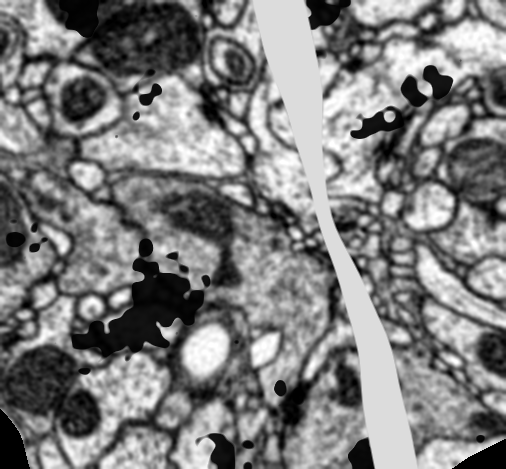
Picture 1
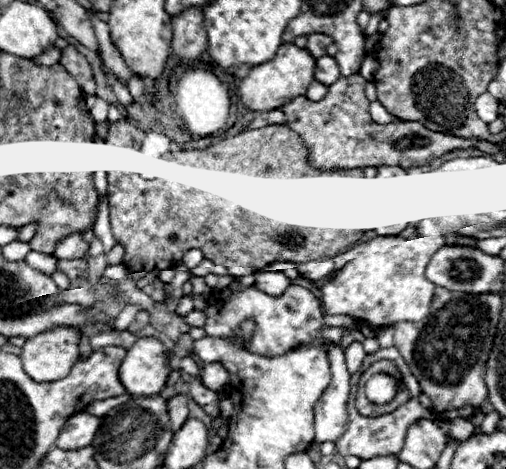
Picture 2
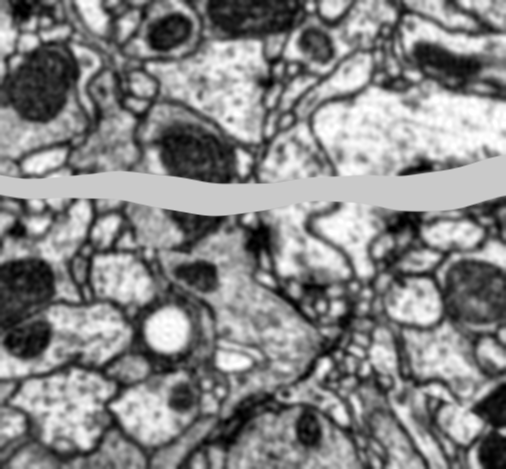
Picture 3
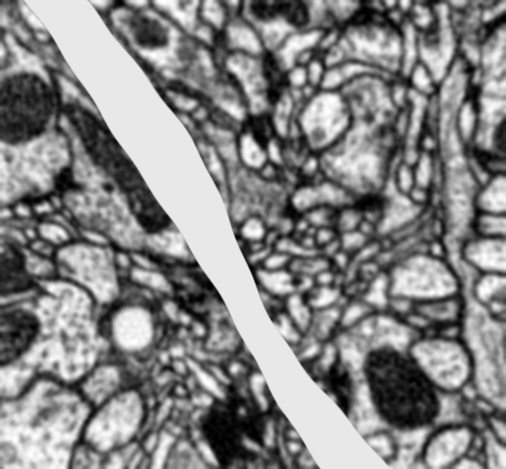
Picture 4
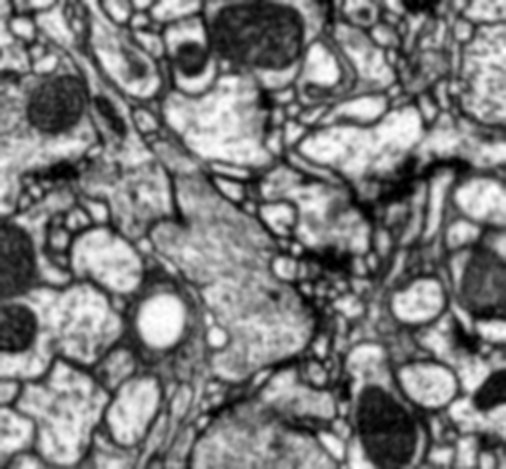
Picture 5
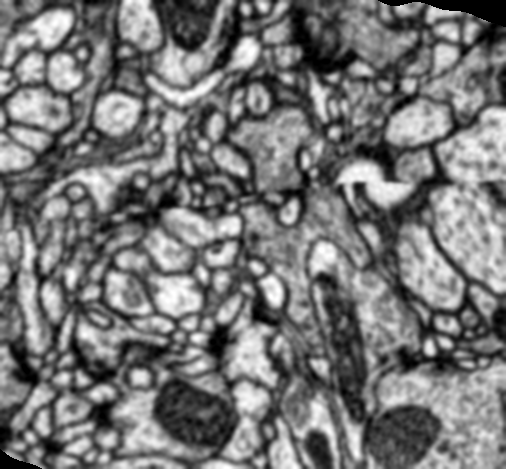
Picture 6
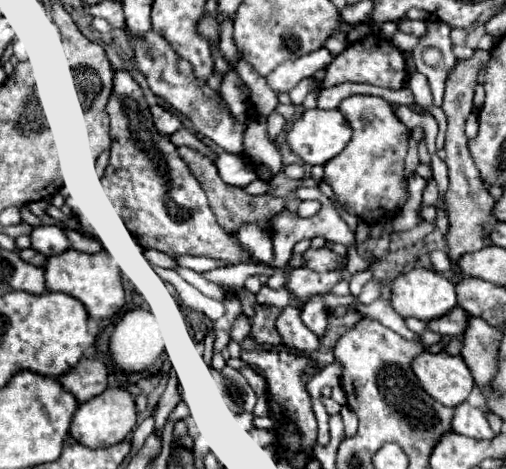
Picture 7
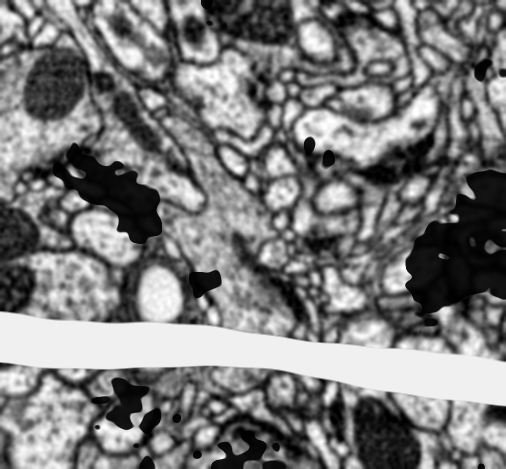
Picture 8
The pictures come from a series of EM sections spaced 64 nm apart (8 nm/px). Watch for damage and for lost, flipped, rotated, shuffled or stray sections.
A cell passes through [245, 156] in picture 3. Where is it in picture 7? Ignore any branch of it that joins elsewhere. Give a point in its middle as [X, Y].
[233, 167]

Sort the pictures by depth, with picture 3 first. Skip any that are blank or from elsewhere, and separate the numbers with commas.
3, 1, 2, 5, 8, 6, 4, 7

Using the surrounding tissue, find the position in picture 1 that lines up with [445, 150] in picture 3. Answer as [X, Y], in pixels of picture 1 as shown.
[424, 87]

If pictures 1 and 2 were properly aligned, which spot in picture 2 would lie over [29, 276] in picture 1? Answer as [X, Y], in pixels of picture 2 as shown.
[392, 75]

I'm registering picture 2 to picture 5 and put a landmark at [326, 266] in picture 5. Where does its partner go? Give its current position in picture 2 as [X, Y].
[214, 296]

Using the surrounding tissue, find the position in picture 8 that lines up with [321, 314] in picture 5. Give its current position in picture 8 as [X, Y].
[306, 300]

